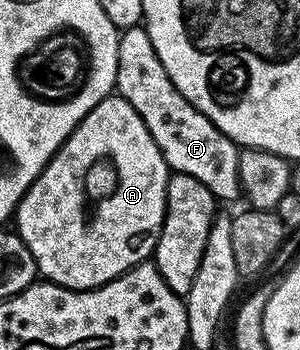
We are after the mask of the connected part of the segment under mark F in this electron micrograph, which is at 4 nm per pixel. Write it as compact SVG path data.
M144 27L126 28L118 35L115 88L124 100L137 111L139 118L143 118L143 126L147 126L151 138L155 138L163 158L173 172L191 174L191 178L199 178L199 182L203 182L203 186L207 186L207 190L211 190L211 194L217 197L218 201L233 200L236 196L242 195L237 173L238 145L234 144L231 138L227 138L227 134L220 132L195 105L187 102L187 98L183 98L183 94L179 94L179 90L171 82L167 70L163 70L163 62L159 62L159 54L155 54L155 46L151 46L151 38L145 33Z

